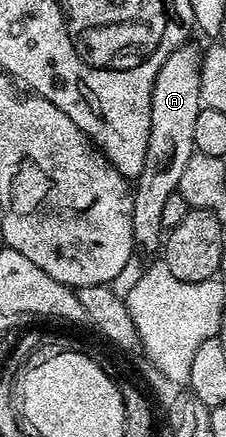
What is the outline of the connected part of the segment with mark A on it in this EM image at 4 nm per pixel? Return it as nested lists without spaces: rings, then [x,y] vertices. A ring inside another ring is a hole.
[[[187,42],[172,50],[168,58],[164,58],[164,66],[156,74],[156,82],[152,86],[152,114],[150,115],[150,133],[148,134],[148,154],[144,154],[144,170],[133,181],[132,195],[132,234],[134,243],[139,249],[154,252],[163,247],[164,229],[161,224],[161,215],[167,199],[173,192],[178,191],[180,178],[188,166],[188,158],[195,152],[194,139],[196,138],[196,114],[204,107],[200,94],[200,70],[202,69],[203,49],[197,48],[193,42]]]

